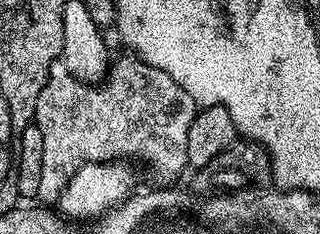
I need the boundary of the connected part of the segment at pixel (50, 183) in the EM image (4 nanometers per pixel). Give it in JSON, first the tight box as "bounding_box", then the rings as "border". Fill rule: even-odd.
{"bounding_box":[34,55,198,203],"border":[[[124,55],[120,62],[113,64],[108,70],[108,76],[104,78],[100,84],[85,83],[79,81],[77,77],[73,77],[69,73],[68,68],[63,63],[57,64],[53,68],[51,77],[48,82],[42,87],[42,93],[38,95],[38,109],[36,111],[36,119],[34,124],[39,127],[42,133],[42,177],[38,179],[38,191],[36,197],[39,200],[44,200],[44,203],[59,202],[60,197],[64,193],[64,189],[68,186],[68,180],[75,175],[78,170],[84,165],[99,165],[101,163],[117,163],[123,157],[133,157],[136,161],[141,161],[144,165],[149,165],[158,176],[161,177],[161,182],[172,183],[176,176],[183,169],[189,168],[188,164],[188,148],[186,147],[186,139],[190,135],[190,123],[194,123],[198,107],[194,103],[194,99],[190,99],[190,95],[186,95],[186,91],[182,91],[182,87],[178,87],[178,83],[174,79],[170,79],[170,75],[166,75],[166,71],[158,71],[158,67],[150,67],[145,61],[140,60],[135,55]]]}

